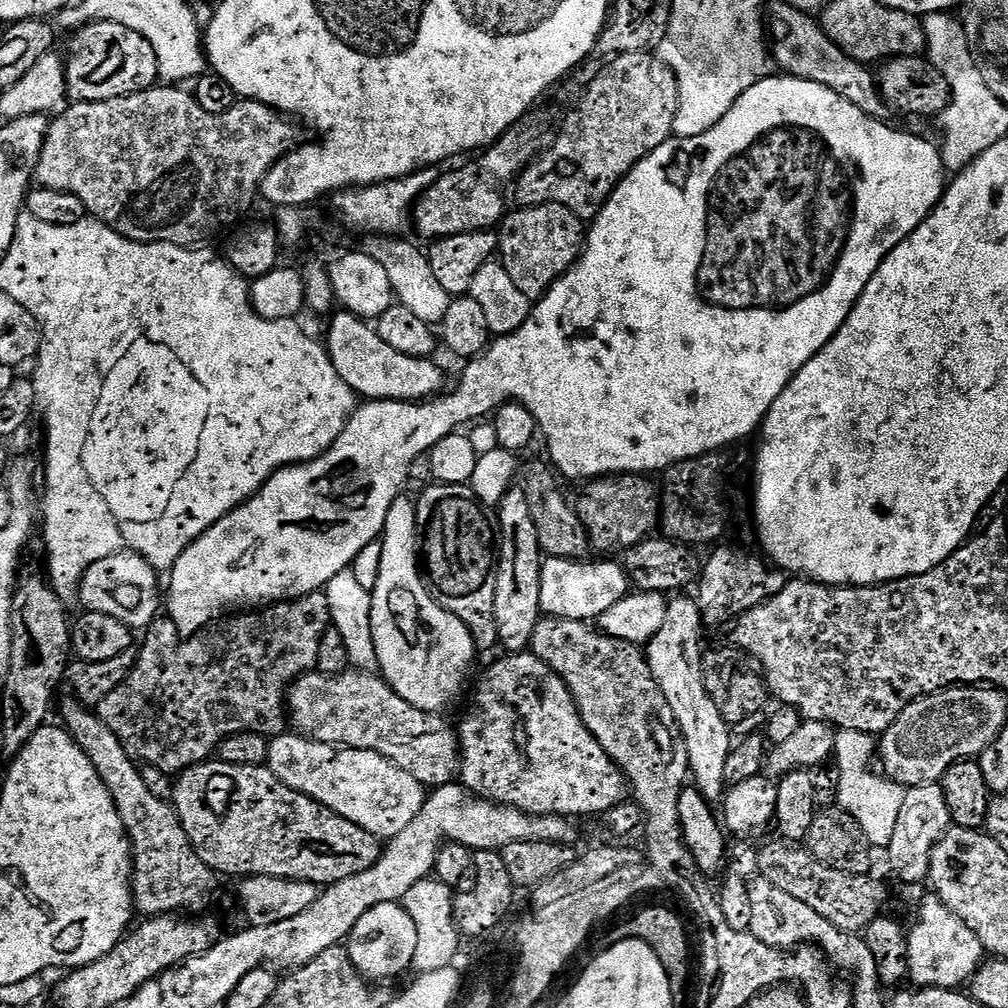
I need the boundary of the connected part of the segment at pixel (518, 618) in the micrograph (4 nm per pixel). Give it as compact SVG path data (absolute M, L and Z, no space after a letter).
M520 524L520 536L498 540L498 559L495 561L496 589L494 590L494 618L496 639L505 653L525 651L531 645L534 630L542 619L540 610L540 565L542 553L534 524Z

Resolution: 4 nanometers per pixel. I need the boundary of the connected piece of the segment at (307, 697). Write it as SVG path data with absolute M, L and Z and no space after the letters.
M317 670L305 672L292 683L286 697L286 716L305 740L317 740L336 748L374 750L394 762L425 786L453 783L460 766L460 741L455 727L443 720L443 715L423 712L406 702L379 675L363 670L347 670L339 676L324 676Z

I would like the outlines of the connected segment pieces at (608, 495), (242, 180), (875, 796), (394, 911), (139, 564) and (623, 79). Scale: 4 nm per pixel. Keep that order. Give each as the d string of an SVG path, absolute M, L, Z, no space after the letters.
M617 474L593 478L583 485L580 497L574 500L576 516L593 541L604 540L600 544L601 553L622 554L630 546L649 539L660 521L660 495L655 483L651 484L644 474Z
M153 86L147 88L145 92L135 92L122 98L110 98L106 102L69 103L55 117L57 120L53 119L49 123L48 133L45 134L41 156L38 158L36 166L35 183L42 188L69 192L82 198L89 217L109 224L118 234L122 234L126 239L139 244L173 244L181 250L192 250L197 246L207 245L211 236L218 235L220 231L223 233L229 226L241 223L240 215L255 200L258 200L260 183L264 181L264 175L284 157L285 152L293 147L294 141L292 141L292 128L288 125L291 123L276 109L267 108L266 105L258 103L257 100L236 102L225 113L210 114L200 108L191 91L183 92L184 90L180 86Z
M844 729L835 733L833 755L839 770L835 801L859 822L874 848L886 848L892 840L906 790L903 785L894 783L881 773L869 770L870 758L872 756L873 759L875 752L876 742L869 733Z
M403 903L374 906L354 926L346 941L348 957L361 976L372 982L388 982L391 976L400 976L418 956L418 926L405 910Z
M119 552L118 554L110 554L110 558L102 558L102 562L94 562L94 566L90 566L90 570L86 570L86 574L82 579L80 579L80 591L78 593L79 603L84 603L83 606L87 611L97 612L98 614L109 615L112 618L118 618L119 622L124 623L131 630L144 630L147 629L148 625L152 623L153 620L157 619L159 610L162 608L162 580L158 575L155 568L150 566L150 562L146 562L146 558L142 558L137 552Z
M651 51L622 54L609 59L608 64L588 84L580 105L564 120L564 125L555 133L554 139L540 155L520 174L514 185L515 203L521 208L533 208L539 204L566 206L578 219L591 222L604 209L614 190L658 146L673 139L672 127L678 110L678 82L676 76Z

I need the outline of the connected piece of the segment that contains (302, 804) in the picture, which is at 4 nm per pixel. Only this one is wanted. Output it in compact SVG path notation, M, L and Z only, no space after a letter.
M219 758L195 764L175 777L170 803L198 858L216 874L225 872L235 878L273 876L327 886L342 882L342 878L354 878L354 874L362 874L362 870L370 870L382 851L377 836L322 806L314 798L286 786L266 766L230 766Z

